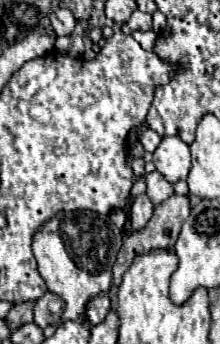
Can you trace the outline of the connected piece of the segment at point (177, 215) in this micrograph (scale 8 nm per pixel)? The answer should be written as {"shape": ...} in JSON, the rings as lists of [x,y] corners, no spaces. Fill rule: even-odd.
{"shape":[[[172,195],[168,197],[168,201],[162,201],[160,205],[154,207],[154,215],[152,219],[148,221],[148,225],[144,225],[144,229],[138,229],[138,231],[132,231],[122,247],[120,247],[120,253],[116,257],[116,263],[112,267],[112,291],[120,285],[120,279],[124,275],[124,271],[132,265],[134,257],[140,255],[140,253],[148,253],[152,249],[174,249],[174,243],[178,239],[178,233],[180,233],[180,227],[184,223],[184,219],[188,219],[190,215],[190,197],[188,195]]]}

